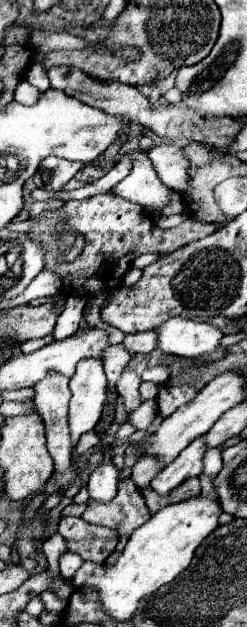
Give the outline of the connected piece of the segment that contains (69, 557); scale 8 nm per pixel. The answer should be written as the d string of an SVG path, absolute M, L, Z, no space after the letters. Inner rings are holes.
M66 551L66 553L60 557L60 573L62 573L62 577L72 579L74 573L82 567L82 563L84 563L84 559L80 559L76 553Z

